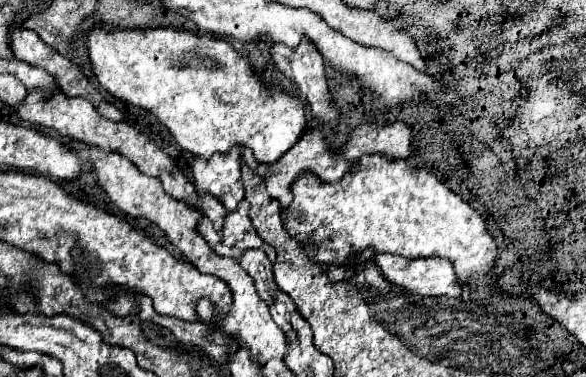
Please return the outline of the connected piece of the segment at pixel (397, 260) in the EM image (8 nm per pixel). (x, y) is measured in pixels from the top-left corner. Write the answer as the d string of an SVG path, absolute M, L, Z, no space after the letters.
M375 255L373 263L383 271L389 283L403 287L413 295L461 297L463 287L455 283L453 265L447 259L405 259L399 255Z

